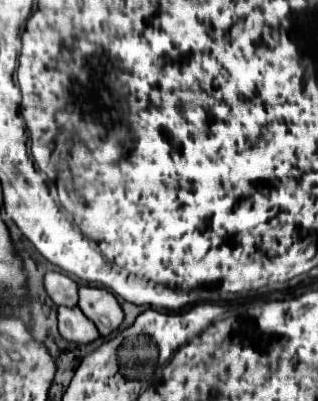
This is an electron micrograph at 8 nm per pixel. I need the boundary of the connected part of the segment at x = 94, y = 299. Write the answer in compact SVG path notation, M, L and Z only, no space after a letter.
M79 285L79 303L77 305L95 323L101 337L107 337L123 321L123 311L121 311L117 299L101 287Z

